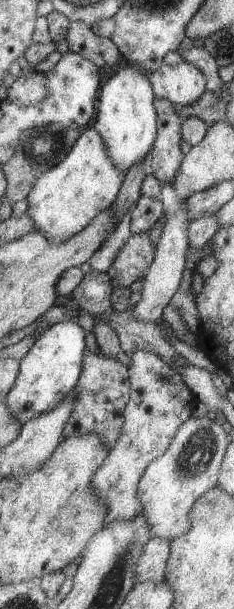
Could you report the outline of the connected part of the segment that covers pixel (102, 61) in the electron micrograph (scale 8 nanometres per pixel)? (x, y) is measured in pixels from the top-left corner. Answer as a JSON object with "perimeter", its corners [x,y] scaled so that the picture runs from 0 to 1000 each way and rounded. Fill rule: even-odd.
{"perimeter":[[[312,34],[286,54],[299,85],[389,99],[423,112],[466,112],[526,97],[491,67],[427,61],[385,39]]]}

